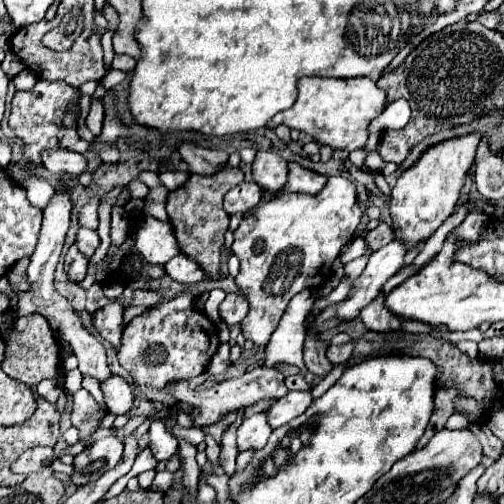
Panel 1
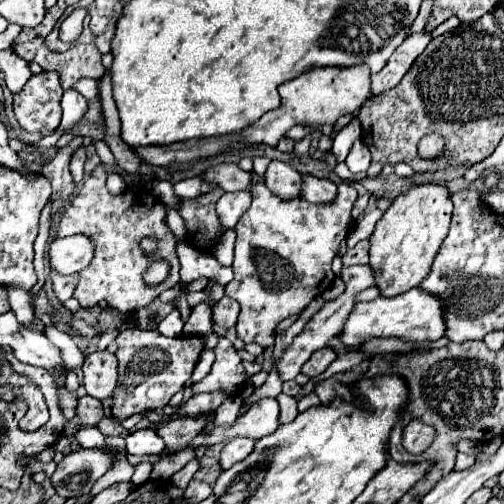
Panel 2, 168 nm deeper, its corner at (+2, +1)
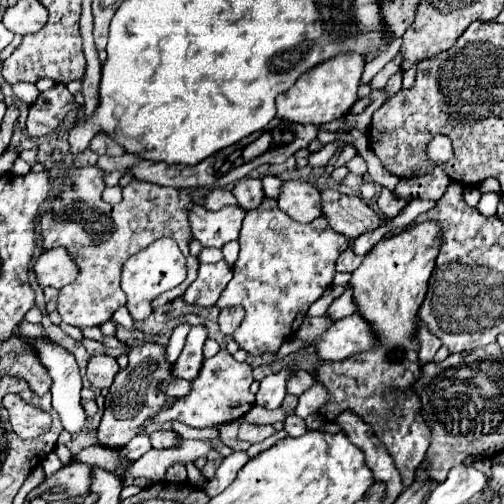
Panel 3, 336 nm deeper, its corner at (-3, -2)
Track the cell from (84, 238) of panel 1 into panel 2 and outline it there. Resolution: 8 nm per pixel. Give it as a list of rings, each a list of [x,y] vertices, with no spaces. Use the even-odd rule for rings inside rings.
[[[70,235],[62,239],[54,239],[50,243],[48,261],[50,269],[60,275],[80,273],[94,255],[94,243],[86,235]]]

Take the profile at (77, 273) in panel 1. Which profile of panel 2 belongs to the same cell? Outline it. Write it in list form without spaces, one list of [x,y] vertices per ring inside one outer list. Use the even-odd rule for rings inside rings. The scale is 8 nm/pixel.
[[[52,273],[50,275],[52,279],[52,287],[54,287],[54,293],[58,297],[60,303],[68,301],[78,285],[78,275],[58,275],[58,273]]]

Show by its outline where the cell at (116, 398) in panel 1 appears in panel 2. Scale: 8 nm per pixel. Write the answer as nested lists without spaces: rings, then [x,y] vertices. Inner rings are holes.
[[[94,351],[86,355],[84,365],[84,387],[88,395],[96,399],[110,399],[116,389],[118,373],[116,373],[116,355],[108,351]]]

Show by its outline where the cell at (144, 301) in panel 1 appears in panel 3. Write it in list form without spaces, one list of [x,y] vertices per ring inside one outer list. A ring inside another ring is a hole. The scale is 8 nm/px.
[[[187,322],[175,326],[175,330],[173,330],[173,334],[171,334],[171,338],[169,338],[169,343],[166,347],[168,362],[174,364],[177,358],[179,358],[185,345],[185,338],[187,338],[187,334],[189,334],[189,330],[191,330],[191,324],[187,324]]]

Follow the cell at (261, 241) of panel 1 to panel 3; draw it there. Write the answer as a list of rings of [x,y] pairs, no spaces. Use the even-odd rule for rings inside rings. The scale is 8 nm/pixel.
[[[263,198],[259,208],[247,212],[239,244],[241,252],[237,264],[233,264],[233,278],[221,292],[217,304],[241,306],[245,310],[241,326],[233,332],[235,342],[245,352],[251,356],[277,352],[297,332],[309,306],[331,286],[337,272],[335,262],[349,246],[349,240],[345,234],[335,232],[325,216],[301,224],[281,212],[273,198]]]

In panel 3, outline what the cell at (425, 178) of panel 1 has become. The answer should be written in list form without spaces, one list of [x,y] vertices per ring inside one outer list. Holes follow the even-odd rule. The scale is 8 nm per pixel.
[[[431,220],[415,224],[413,228],[409,226],[401,234],[383,238],[375,248],[371,248],[363,264],[353,272],[351,288],[353,298],[359,304],[359,314],[379,330],[379,346],[341,362],[325,362],[315,374],[331,392],[329,402],[319,410],[319,414],[333,420],[341,410],[349,408],[367,420],[393,456],[405,486],[413,484],[413,472],[417,464],[421,464],[431,440],[431,430],[419,414],[419,398],[411,392],[411,384],[421,366],[417,358],[419,346],[413,336],[417,328],[417,312],[427,294],[427,284],[441,242],[443,228],[439,222]]]

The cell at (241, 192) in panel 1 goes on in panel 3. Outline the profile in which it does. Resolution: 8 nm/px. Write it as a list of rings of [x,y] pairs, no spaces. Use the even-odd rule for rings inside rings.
[[[191,204],[187,214],[193,236],[201,242],[201,246],[221,248],[223,244],[237,240],[247,210],[241,206],[223,206],[221,210],[211,212],[199,204]]]

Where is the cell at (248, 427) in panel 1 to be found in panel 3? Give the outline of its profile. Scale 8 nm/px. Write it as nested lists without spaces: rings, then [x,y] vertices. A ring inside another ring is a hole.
[[[235,450],[231,456],[223,458],[221,466],[219,466],[217,472],[215,472],[215,478],[209,480],[205,492],[207,492],[209,496],[221,494],[221,492],[235,480],[237,472],[247,464],[247,460],[249,460],[249,456],[247,456],[245,450]]]

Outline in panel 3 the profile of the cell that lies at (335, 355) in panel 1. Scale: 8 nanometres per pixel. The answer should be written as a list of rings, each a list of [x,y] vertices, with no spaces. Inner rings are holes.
[[[297,370],[297,372],[291,376],[289,384],[287,384],[287,392],[299,396],[299,394],[303,394],[307,388],[311,388],[313,384],[315,384],[315,376],[313,376],[311,372],[307,372],[307,370]]]

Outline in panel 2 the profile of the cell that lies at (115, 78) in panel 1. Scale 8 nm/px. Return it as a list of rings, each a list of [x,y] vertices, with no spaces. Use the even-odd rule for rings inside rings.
[[[83,78],[74,85],[74,89],[87,100],[95,98],[98,94],[97,81],[94,79]]]

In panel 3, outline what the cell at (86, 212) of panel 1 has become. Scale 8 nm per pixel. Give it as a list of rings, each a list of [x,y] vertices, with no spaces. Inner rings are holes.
[[[83,166],[67,172],[65,186],[57,194],[57,200],[41,216],[45,250],[65,246],[71,256],[75,256],[81,270],[75,282],[67,284],[59,296],[59,314],[63,322],[77,328],[99,326],[107,322],[117,308],[127,304],[125,292],[121,290],[123,264],[139,250],[147,248],[147,244],[163,236],[169,236],[177,244],[181,244],[181,252],[187,258],[187,278],[181,286],[175,288],[175,296],[172,289],[172,298],[166,294],[158,296],[152,302],[154,308],[183,296],[185,288],[195,280],[199,268],[199,260],[189,252],[191,226],[187,222],[187,208],[191,204],[191,198],[187,192],[133,180],[123,188],[123,200],[111,206],[101,198],[105,190],[103,176],[105,172],[97,166]]]

